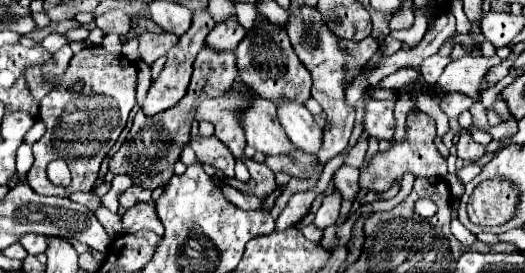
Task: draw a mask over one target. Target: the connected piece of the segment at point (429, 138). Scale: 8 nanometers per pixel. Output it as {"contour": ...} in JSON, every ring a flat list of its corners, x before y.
{"contour":[[422,111,408,113,406,121,406,139,402,143,394,143,386,153,376,153,370,167,360,173,360,185,368,191,388,191,394,183,402,183,406,173,414,177,446,177,446,159,438,153,434,139,436,139,436,123]]}

